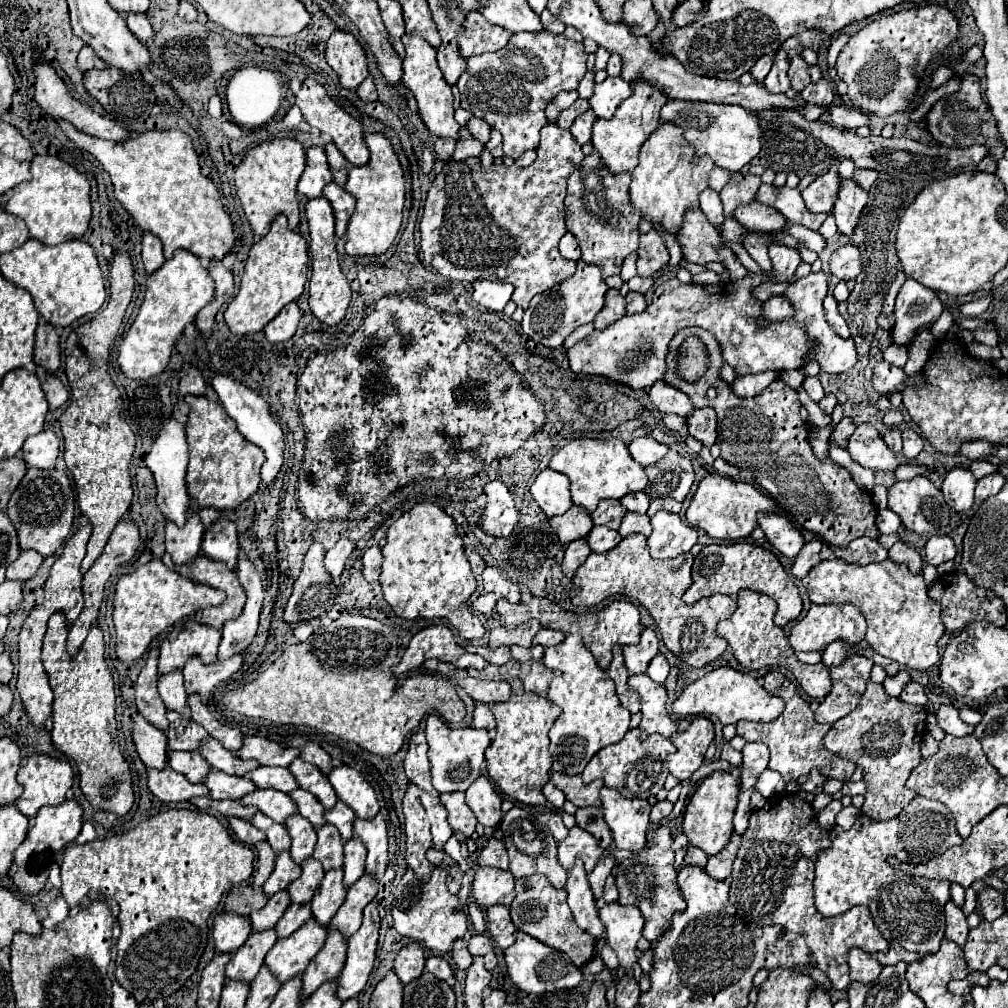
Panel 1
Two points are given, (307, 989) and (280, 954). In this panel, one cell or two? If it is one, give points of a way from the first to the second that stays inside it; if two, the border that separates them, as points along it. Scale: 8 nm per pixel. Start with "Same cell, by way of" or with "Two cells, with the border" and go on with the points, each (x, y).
Two cells, with the border (300, 976), (312, 961), (312, 958), (322, 949), (329, 929)

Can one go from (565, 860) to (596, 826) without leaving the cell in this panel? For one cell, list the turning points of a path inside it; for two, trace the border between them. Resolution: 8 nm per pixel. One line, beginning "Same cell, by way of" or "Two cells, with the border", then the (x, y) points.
Two cells, with the border (577, 825), (594, 836), (598, 841), (599, 847), (602, 847), (604, 850), (610, 850)

